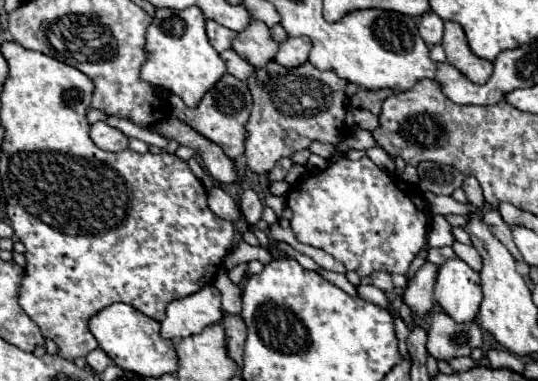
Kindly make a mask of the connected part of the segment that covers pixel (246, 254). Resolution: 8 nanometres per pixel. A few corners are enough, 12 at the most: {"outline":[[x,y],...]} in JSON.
{"outline":[[243,239],[225,257],[225,269],[239,263],[287,259],[285,253],[273,255],[263,247],[251,247]]}

